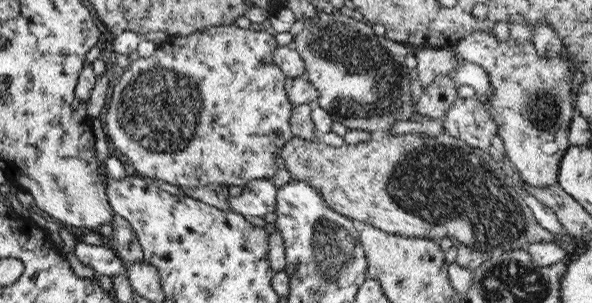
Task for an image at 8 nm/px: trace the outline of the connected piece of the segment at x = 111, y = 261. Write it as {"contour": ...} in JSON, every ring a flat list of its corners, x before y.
{"contour":[[77,243,75,247,79,262,91,268,95,276,127,276,126,264,121,262,107,243,102,246]]}

